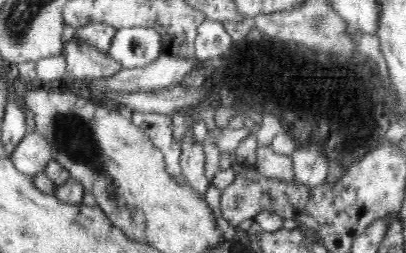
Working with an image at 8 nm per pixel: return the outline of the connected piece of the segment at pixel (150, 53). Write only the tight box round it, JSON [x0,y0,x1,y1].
[107,28,162,69]

